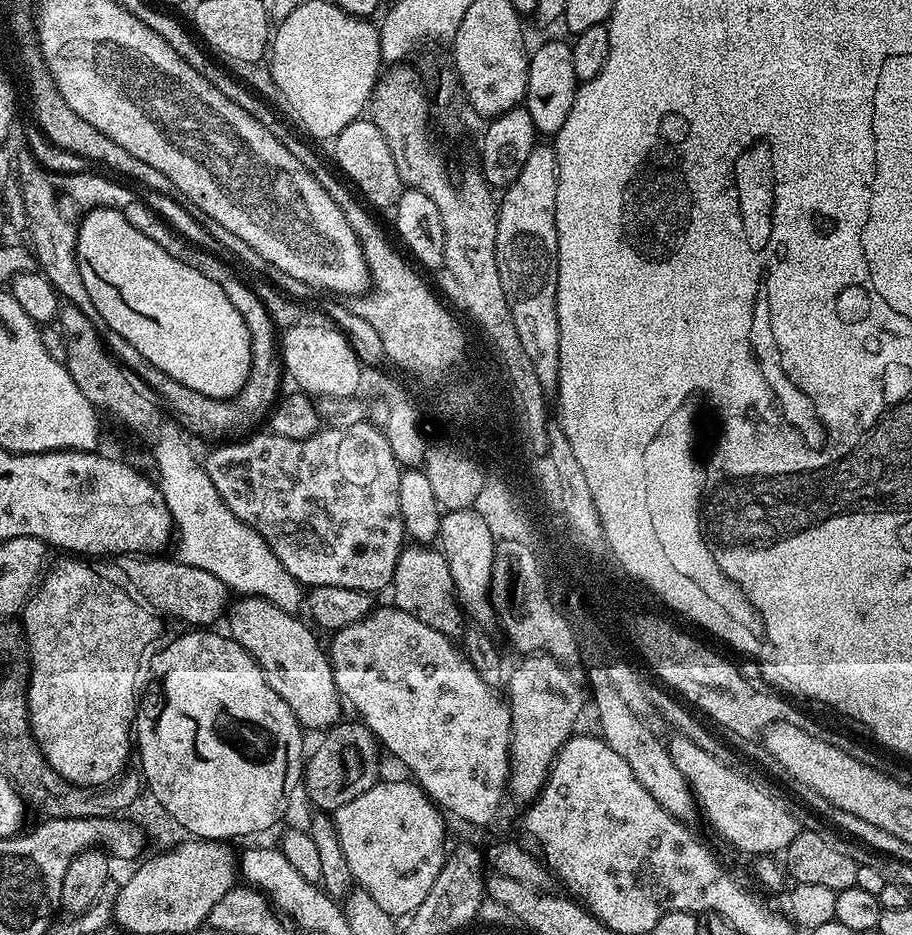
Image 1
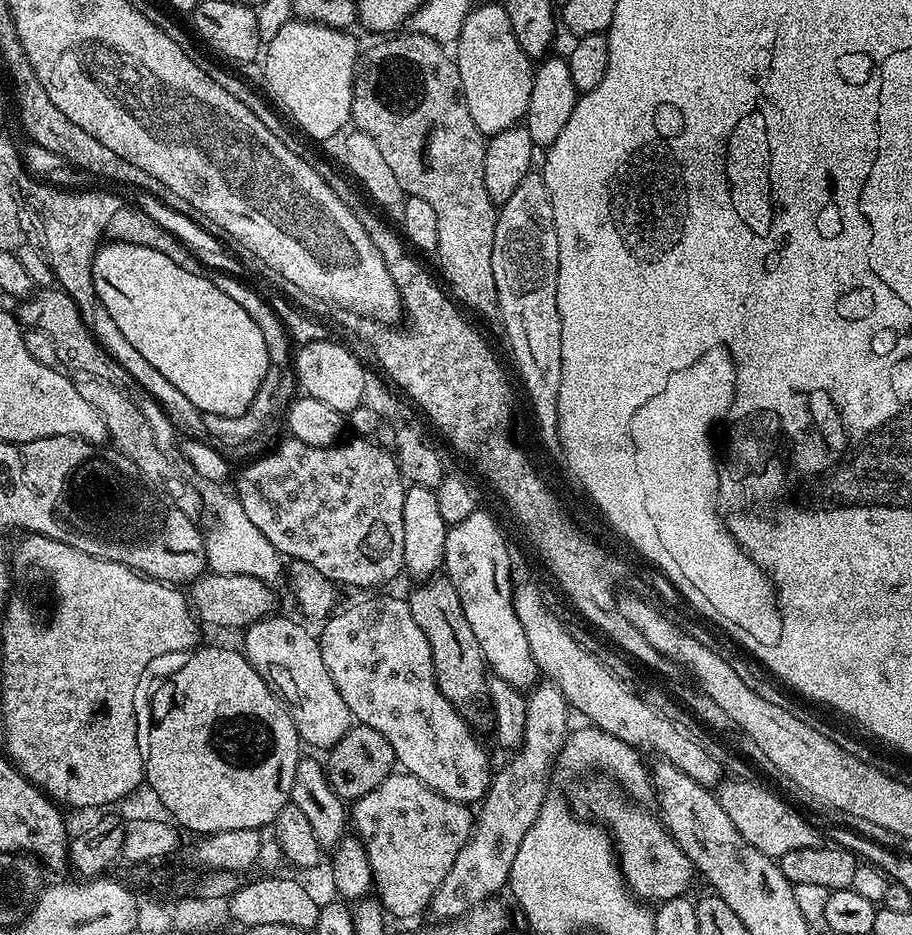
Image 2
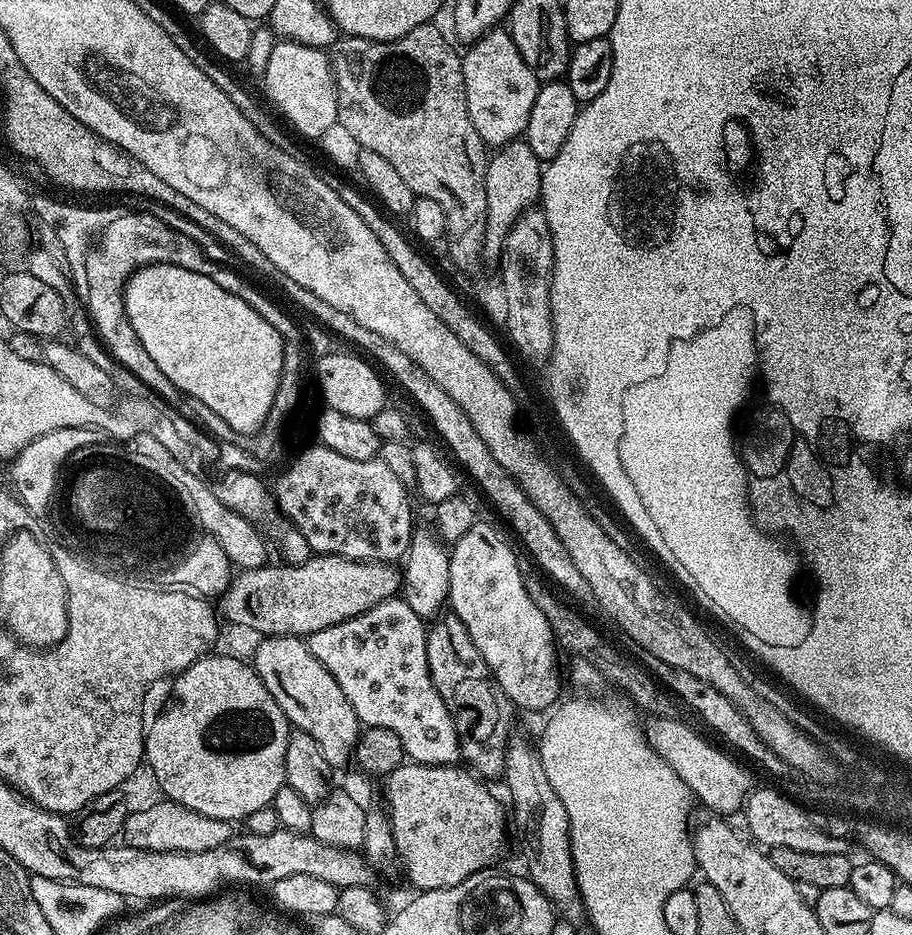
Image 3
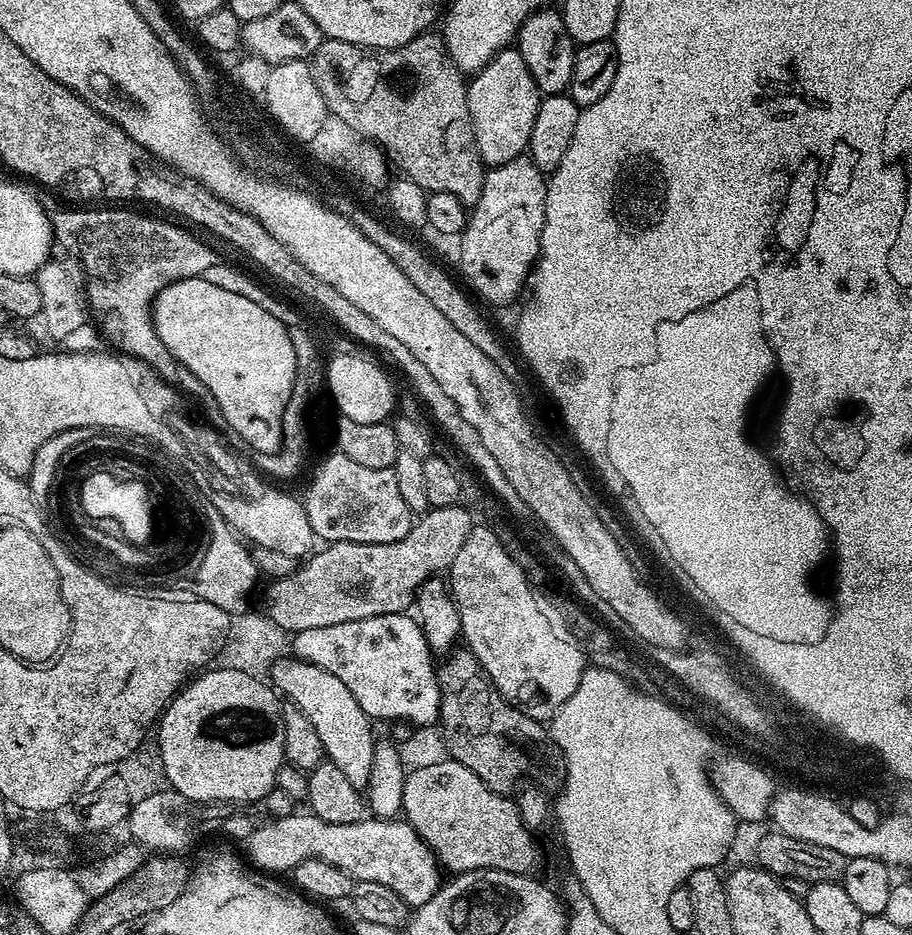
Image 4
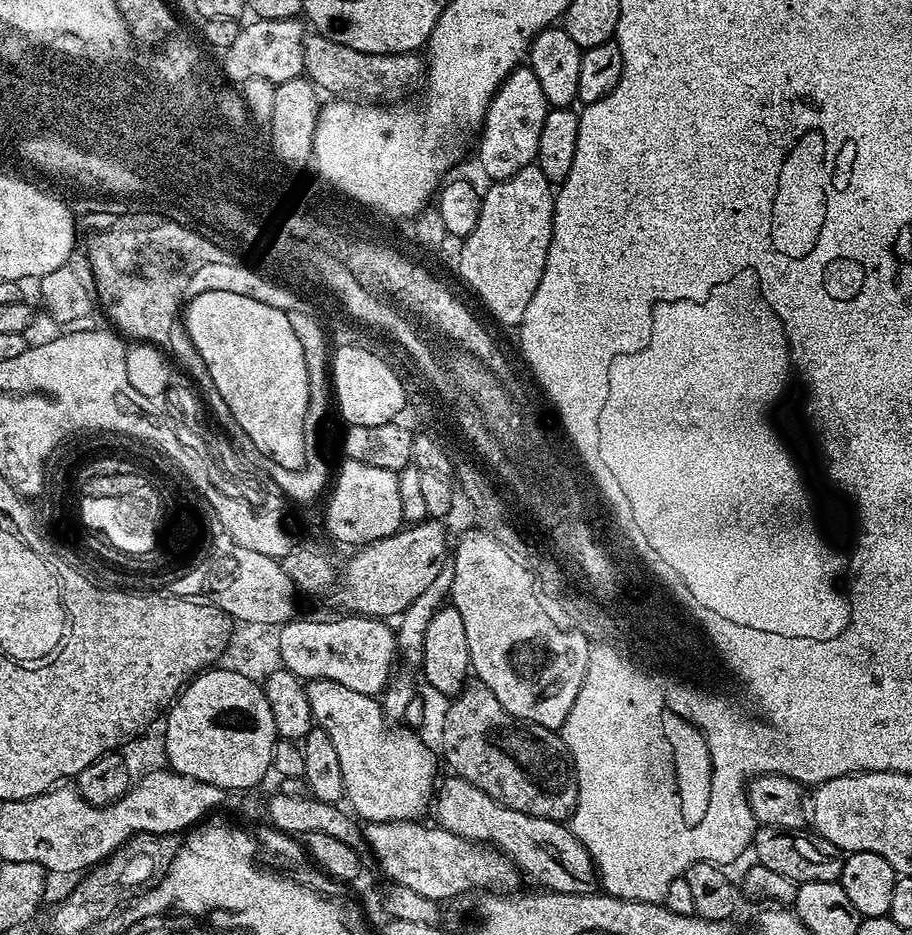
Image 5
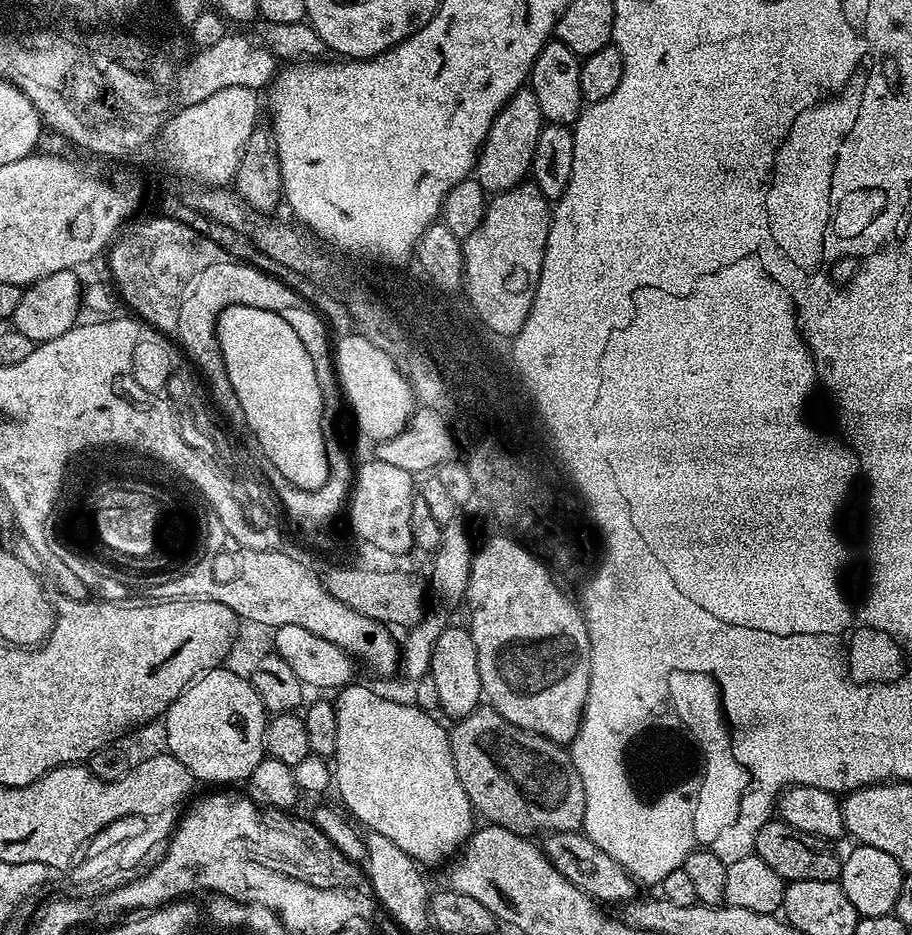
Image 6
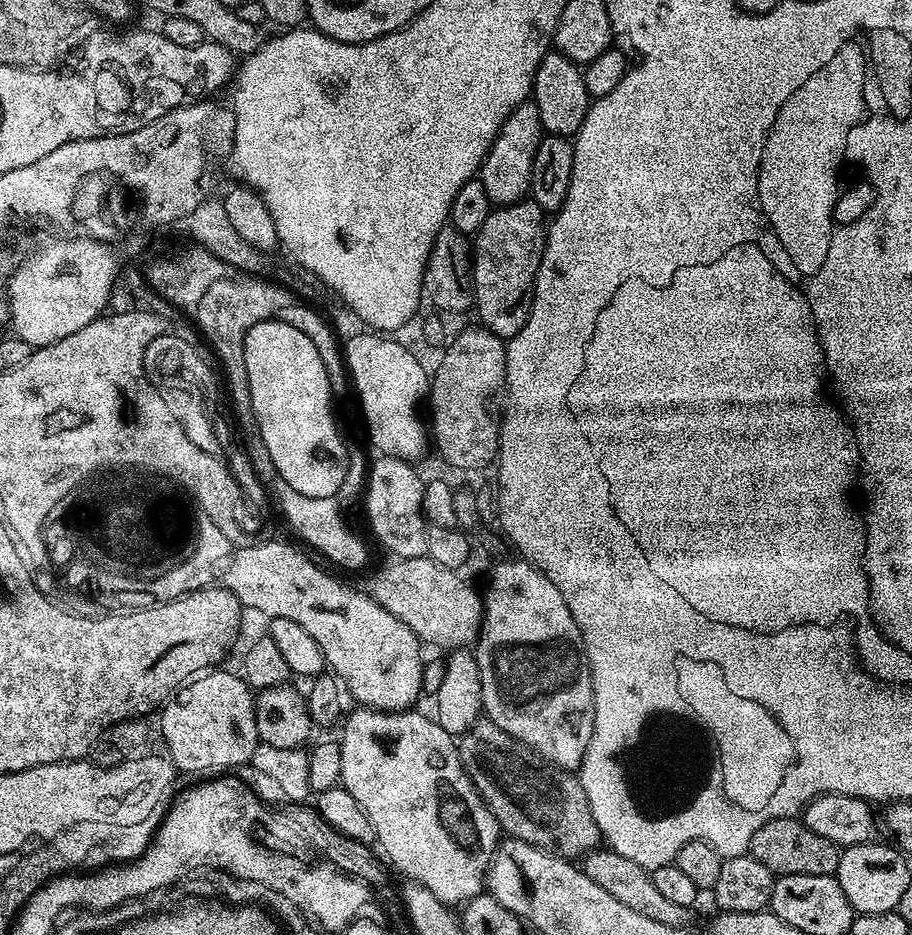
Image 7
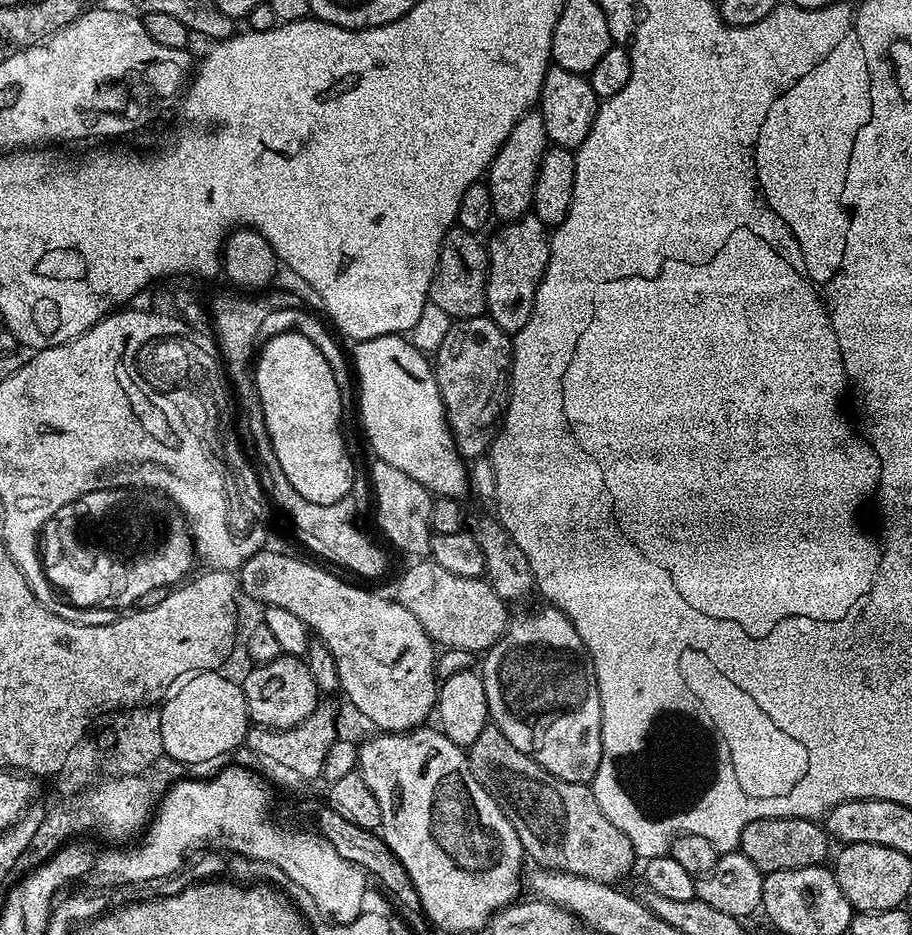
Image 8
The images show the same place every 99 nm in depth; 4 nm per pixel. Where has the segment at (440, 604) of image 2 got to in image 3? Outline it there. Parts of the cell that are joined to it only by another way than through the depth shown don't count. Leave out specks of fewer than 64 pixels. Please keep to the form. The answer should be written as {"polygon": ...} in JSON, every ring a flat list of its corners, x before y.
{"polygon":[[441,615,431,621,427,633,426,658,430,678,442,702,446,702,446,710,454,722,463,763,481,777,503,777,508,742,514,735,512,701,496,685,496,679,492,677,492,671,486,666,478,646,474,646,474,638,470,638,470,630,466,630,458,617]]}

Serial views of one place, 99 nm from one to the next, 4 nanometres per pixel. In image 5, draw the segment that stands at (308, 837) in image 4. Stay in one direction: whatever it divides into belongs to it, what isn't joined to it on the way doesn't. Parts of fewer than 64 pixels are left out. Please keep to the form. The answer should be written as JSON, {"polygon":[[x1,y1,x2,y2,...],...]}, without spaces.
{"polygon":[[387,820,381,824,369,823,363,829,362,836,372,847,380,868,385,872,387,879,393,884,410,886,414,894,422,894,422,898,430,898,437,902,451,902,458,896,473,890,487,890,501,894,512,894,521,887,522,873,509,856,497,848,486,844,478,844,474,840,467,840,439,826,427,828,424,822,415,820]]}

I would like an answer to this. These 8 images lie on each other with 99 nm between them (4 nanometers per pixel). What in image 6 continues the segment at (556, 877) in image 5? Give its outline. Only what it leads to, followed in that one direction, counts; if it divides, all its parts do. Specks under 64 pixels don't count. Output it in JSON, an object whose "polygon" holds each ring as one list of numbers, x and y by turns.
{"polygon":[[583,831,549,832,543,840,542,851,550,863,562,874,562,878,566,878,566,882,574,882,578,890,582,890,593,900,604,906,609,906,608,904,623,906,637,899,637,880,622,865,614,862,614,858,610,858,606,850,602,850,589,836,585,836]]}

